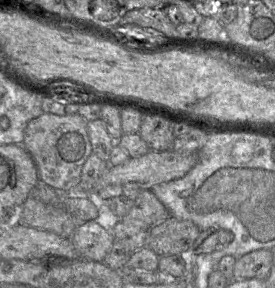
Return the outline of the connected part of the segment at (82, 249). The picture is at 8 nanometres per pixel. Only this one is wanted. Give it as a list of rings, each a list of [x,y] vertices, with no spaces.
[[[95,220],[79,225],[70,238],[80,258],[99,262],[103,262],[115,241],[110,229]]]

